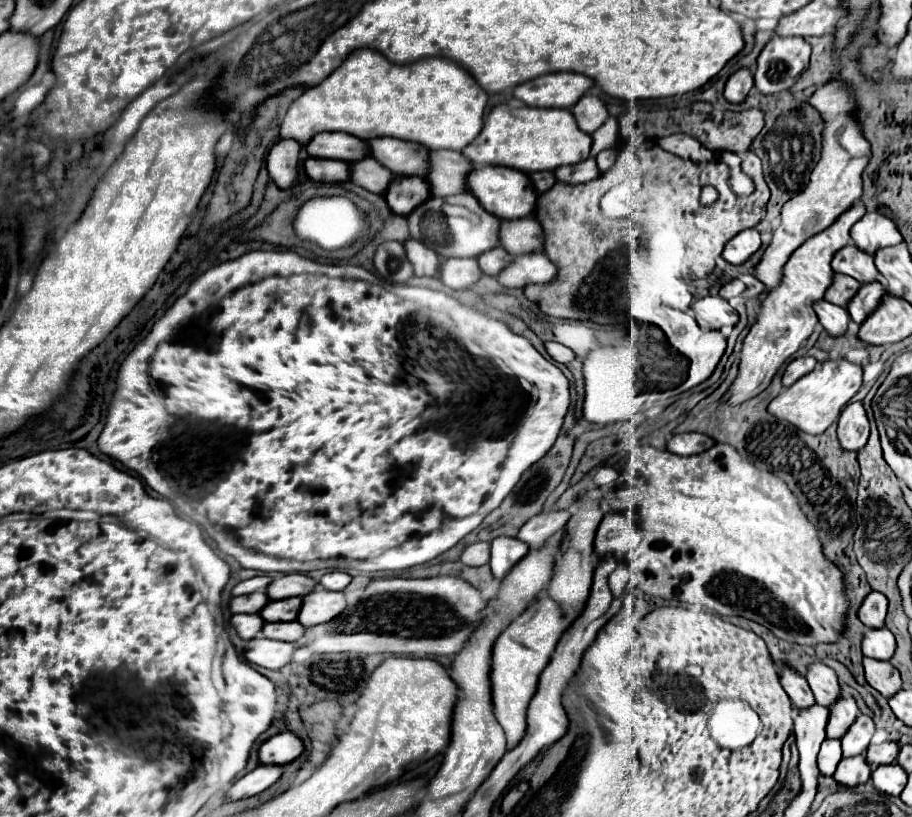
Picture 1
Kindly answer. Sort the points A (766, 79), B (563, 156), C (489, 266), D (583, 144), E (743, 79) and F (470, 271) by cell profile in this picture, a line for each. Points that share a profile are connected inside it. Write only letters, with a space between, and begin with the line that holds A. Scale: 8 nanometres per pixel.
A
B D
C
E
F

